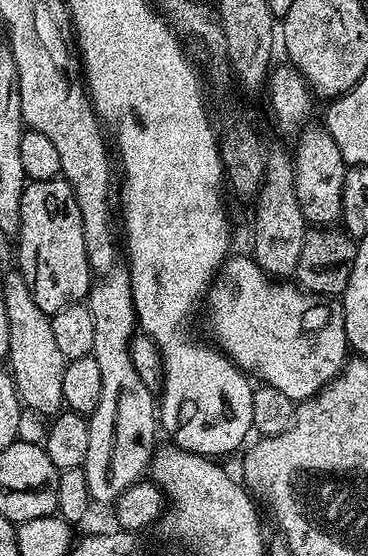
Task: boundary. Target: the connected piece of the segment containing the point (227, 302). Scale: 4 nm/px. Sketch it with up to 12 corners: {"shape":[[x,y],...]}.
{"shape":[[252,256],[206,295],[215,345],[299,404],[350,354],[344,307]]}

